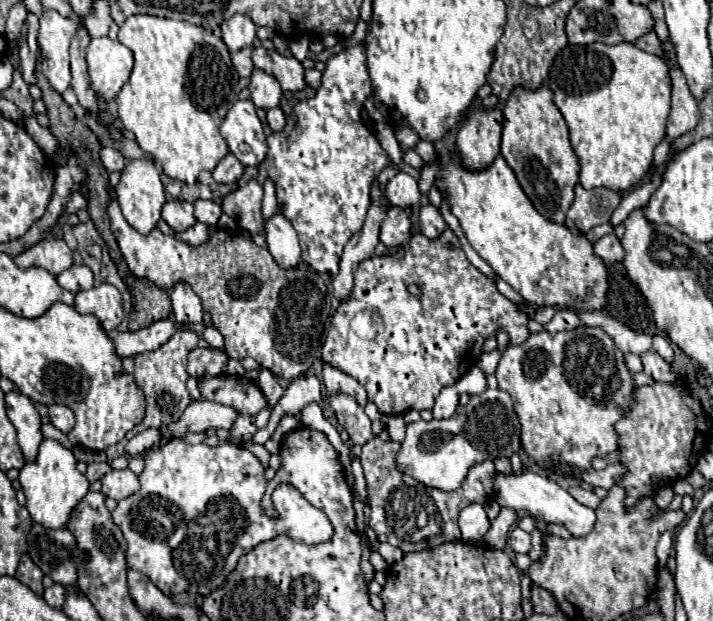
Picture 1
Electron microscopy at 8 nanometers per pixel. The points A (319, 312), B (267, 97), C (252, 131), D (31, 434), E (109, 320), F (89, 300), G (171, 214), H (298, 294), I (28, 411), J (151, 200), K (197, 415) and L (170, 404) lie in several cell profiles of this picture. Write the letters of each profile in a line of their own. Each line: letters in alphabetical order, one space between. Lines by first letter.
A H
B
C
D I
E F
G
J
K
L

